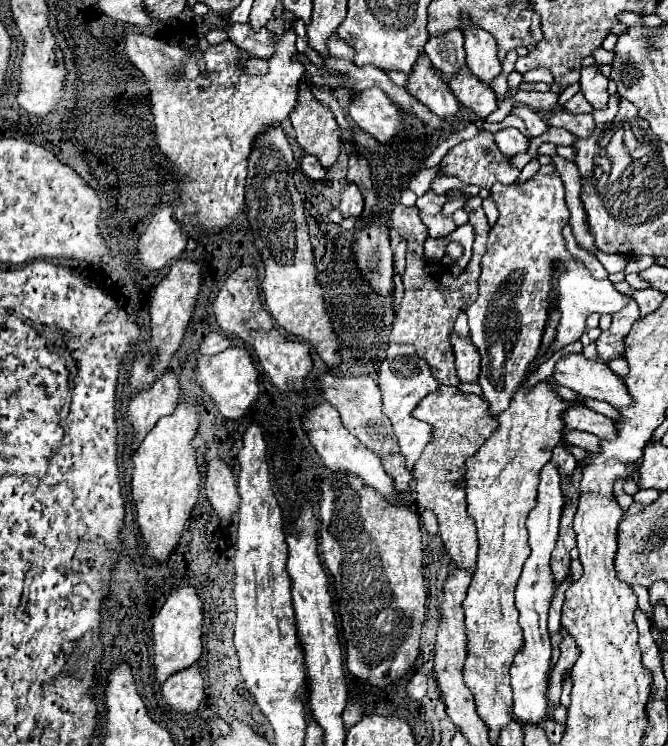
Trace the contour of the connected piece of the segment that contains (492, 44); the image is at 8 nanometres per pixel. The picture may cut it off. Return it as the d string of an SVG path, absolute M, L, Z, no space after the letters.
M466 16L462 22L462 30L466 38L466 64L482 82L494 82L494 78L502 72L502 64L496 56L496 40L488 32L470 26Z

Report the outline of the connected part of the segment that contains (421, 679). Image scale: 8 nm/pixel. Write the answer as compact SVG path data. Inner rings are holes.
M414 674L412 682L406 684L406 692L414 700L422 700L426 694L426 674Z

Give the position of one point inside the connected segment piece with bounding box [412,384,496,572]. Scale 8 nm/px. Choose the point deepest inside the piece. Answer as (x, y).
(461, 423)

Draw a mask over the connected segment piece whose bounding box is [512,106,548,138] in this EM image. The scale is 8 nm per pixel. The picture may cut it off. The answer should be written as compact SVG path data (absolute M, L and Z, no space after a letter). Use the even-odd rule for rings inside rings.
M516 106L516 108L512 110L512 114L524 120L526 130L528 130L528 134L530 134L532 138L534 138L534 136L540 136L540 134L544 134L544 132L548 130L548 124L542 122L542 118L540 118L532 108L528 108L528 106Z

